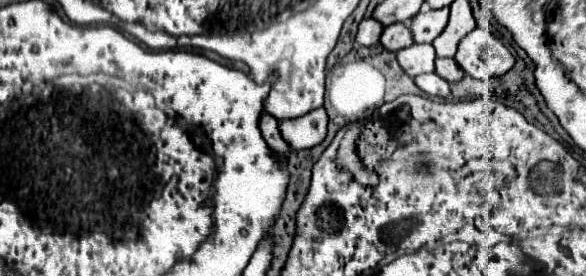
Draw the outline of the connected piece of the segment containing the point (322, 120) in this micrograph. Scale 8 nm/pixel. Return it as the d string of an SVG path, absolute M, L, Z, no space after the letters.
M316 108L300 118L278 120L280 134L292 150L312 148L320 144L326 138L326 124L328 124L328 116L324 108Z

